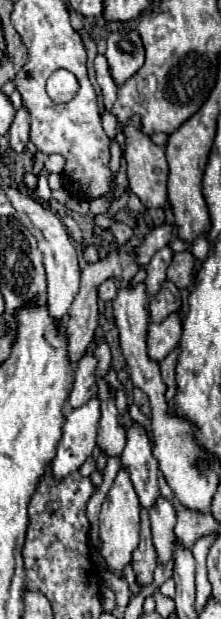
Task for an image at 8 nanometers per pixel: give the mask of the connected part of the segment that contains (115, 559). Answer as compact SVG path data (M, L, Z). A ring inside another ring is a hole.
M125 468L119 470L107 498L103 500L99 514L99 540L101 540L101 556L105 558L107 566L119 578L123 578L125 566L131 564L131 554L139 544L139 498L131 486L131 478Z

